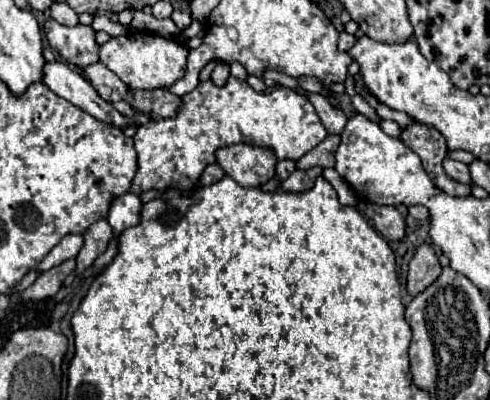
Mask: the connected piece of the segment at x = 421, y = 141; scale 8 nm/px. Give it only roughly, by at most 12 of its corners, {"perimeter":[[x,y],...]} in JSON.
{"perimeter":[[414,121],[400,139],[420,157],[424,171],[448,195],[470,187],[448,177],[448,147],[440,131]]}

